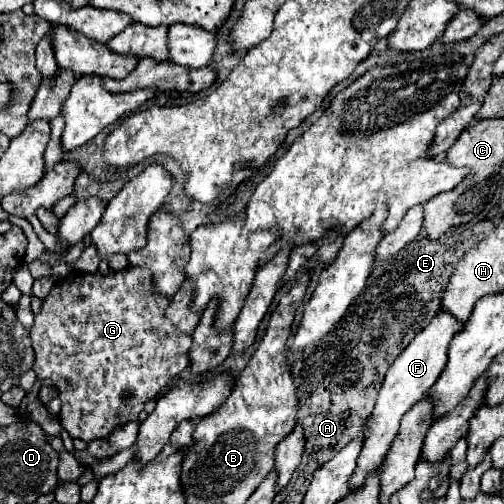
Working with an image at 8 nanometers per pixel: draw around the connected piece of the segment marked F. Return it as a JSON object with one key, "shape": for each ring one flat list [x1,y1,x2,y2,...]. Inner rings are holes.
{"shape":[[438,312,430,324,418,332,414,336,414,340,404,348,404,352,394,360,394,364,390,366,390,370,386,372,386,378,382,382,382,388,378,392,378,398,376,398,376,406,374,406,374,412,372,412,372,420,368,422,368,432,366,432,366,440,364,440,364,448,358,456,358,466,356,466,356,472,352,474,352,480,350,480,350,486,352,490,360,488,362,482,364,482,364,476,368,472,372,472,374,468,378,468,384,458,386,458,386,452,390,450,390,444,392,440,396,438,398,434,398,428,400,428,400,420,402,416,420,400,424,398,424,394,430,390,430,386,438,380,438,376,442,374,444,366,446,366,446,360,448,360,448,346,450,346,450,340,454,338,456,332,460,332,464,328,464,324,460,320,456,320,450,312]]}

